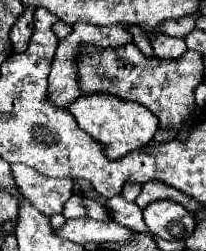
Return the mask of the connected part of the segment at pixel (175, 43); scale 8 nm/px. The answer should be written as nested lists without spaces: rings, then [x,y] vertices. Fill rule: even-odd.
[[[166,35],[152,37],[152,47],[156,51],[156,57],[160,57],[160,59],[178,59],[186,53],[184,39],[174,39],[174,37],[166,37]]]

